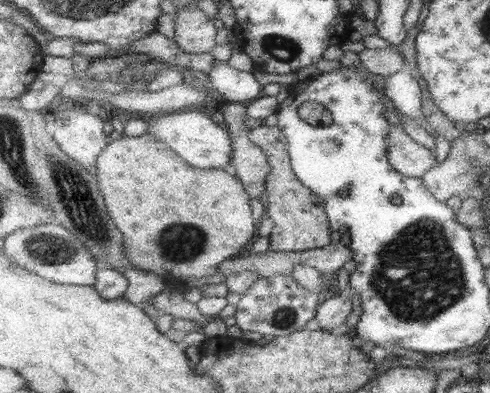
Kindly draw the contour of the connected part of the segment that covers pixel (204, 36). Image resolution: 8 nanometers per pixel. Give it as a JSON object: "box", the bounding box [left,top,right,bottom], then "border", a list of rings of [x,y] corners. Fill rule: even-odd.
{"box":[175,5,217,53],"border":[[[196,5],[183,7],[175,22],[177,43],[186,53],[210,53],[217,46],[217,26]]]}

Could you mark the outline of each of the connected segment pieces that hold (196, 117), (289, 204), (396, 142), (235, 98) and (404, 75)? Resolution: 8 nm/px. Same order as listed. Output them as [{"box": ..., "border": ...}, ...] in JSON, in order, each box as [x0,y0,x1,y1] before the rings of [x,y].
[{"box":[147,110,234,170],"border":[[[195,110],[182,111],[163,115],[161,117],[148,117],[150,129],[147,133],[153,133],[158,139],[169,144],[171,149],[177,150],[189,164],[209,170],[231,169],[231,157],[233,157],[234,144],[228,127],[223,124],[215,124],[207,114]]]},{"box":[251,125,331,252],"border":[[[263,125],[252,129],[251,142],[257,144],[272,166],[272,173],[268,176],[266,212],[275,222],[273,233],[270,234],[270,251],[299,252],[326,247],[331,244],[330,218],[326,214],[325,201],[299,180],[294,171],[289,153],[289,137],[279,128],[279,125]]]},{"box":[387,126,437,179],"border":[[[391,126],[387,144],[390,146],[391,166],[411,178],[422,179],[433,167],[437,158],[433,150],[417,144],[405,130]]]},{"box":[208,59,264,104],"border":[[[217,59],[213,64],[214,67],[208,72],[209,81],[222,102],[249,104],[262,97],[264,86],[257,82],[252,71],[236,70],[229,66],[229,62]]]},{"box":[385,70,424,119],"border":[[[409,70],[385,78],[386,95],[393,102],[394,107],[403,118],[424,119],[423,117],[423,90],[415,78],[411,78]]]}]

